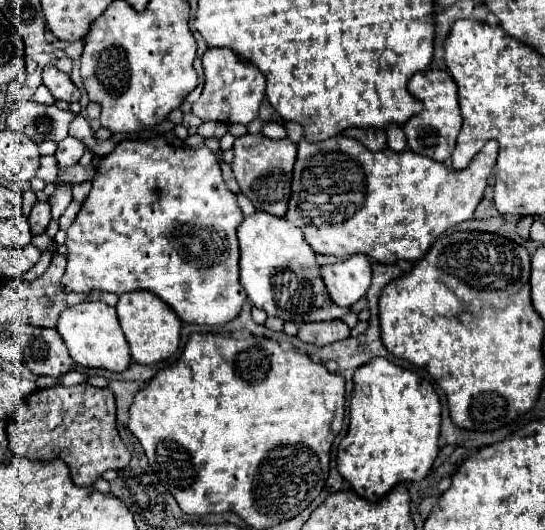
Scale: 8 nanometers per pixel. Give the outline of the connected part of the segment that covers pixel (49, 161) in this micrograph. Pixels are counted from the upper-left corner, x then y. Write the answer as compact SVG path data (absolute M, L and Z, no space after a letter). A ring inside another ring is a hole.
M54 155L41 156L40 168L36 172L38 178L42 178L47 183L54 183L56 186L60 186L63 183L58 180L57 171L58 167Z

